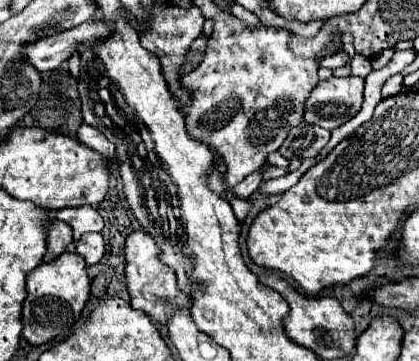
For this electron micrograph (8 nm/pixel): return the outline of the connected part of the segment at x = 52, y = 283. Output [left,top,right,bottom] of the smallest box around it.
[22,251,90,345]

